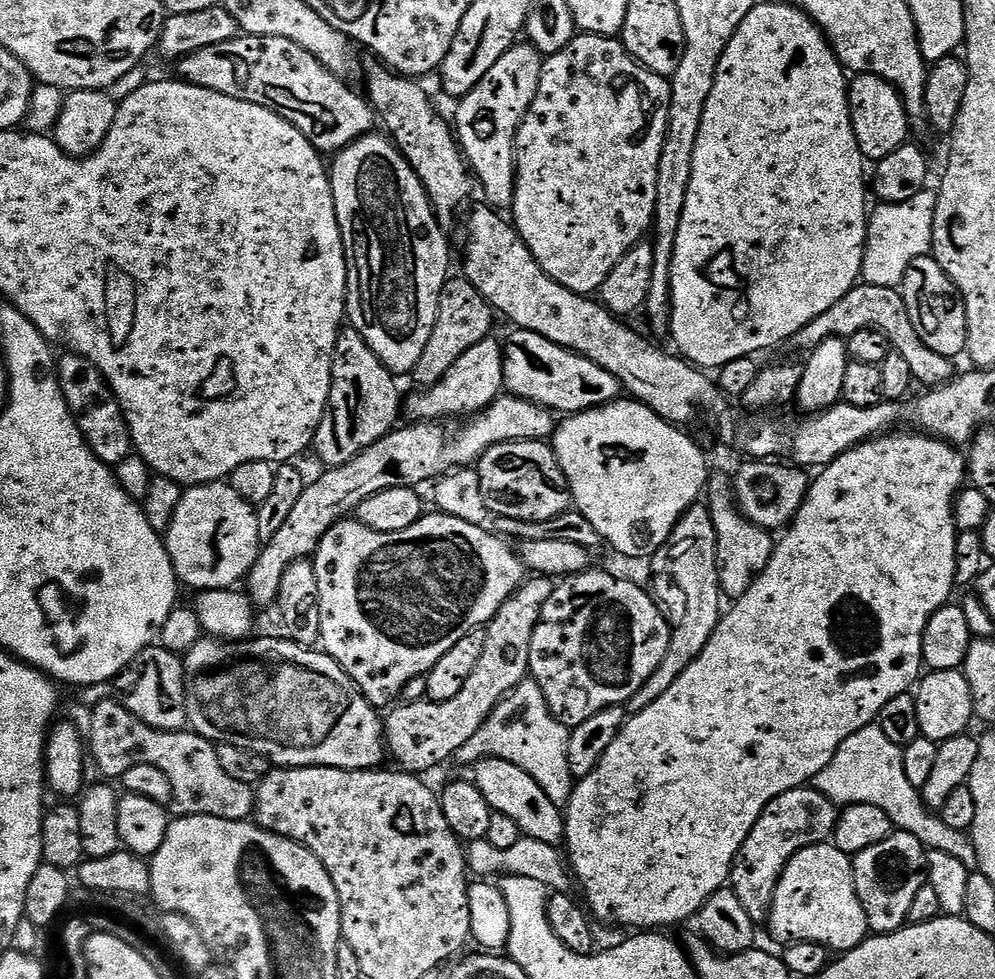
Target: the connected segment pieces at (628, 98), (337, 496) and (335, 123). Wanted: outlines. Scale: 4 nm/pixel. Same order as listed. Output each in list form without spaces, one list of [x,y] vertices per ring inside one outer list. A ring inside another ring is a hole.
[[[578,34],[570,42],[570,46],[558,50],[558,54],[545,59],[542,78],[538,82],[538,94],[534,94],[534,102],[516,135],[516,189],[512,199],[510,219],[516,233],[530,246],[531,253],[547,276],[554,278],[559,285],[566,287],[572,293],[580,295],[597,293],[606,275],[610,274],[621,258],[649,235],[654,202],[658,194],[658,158],[662,158],[662,142],[666,138],[668,129],[671,101],[671,83],[630,56],[619,39]]]
[[[502,394],[500,397],[493,402],[492,405],[488,408],[484,408],[480,412],[476,413],[475,416],[465,419],[458,428],[448,428],[452,426],[445,426],[440,422],[408,422],[408,425],[403,428],[403,426],[397,426],[392,429],[392,431],[387,432],[385,436],[381,438],[378,442],[374,442],[374,446],[370,446],[366,450],[362,450],[362,454],[358,454],[351,460],[350,462],[346,462],[342,466],[338,466],[337,468],[328,468],[324,470],[324,473],[321,474],[320,477],[317,478],[316,481],[305,483],[304,489],[302,490],[302,498],[298,498],[298,503],[294,505],[294,511],[286,517],[286,522],[283,523],[281,527],[278,529],[278,534],[274,534],[274,538],[270,538],[270,542],[261,547],[260,552],[256,555],[256,561],[254,562],[254,566],[249,570],[248,575],[246,577],[246,585],[248,584],[248,589],[246,589],[246,595],[251,601],[253,605],[257,609],[264,608],[267,604],[275,605],[280,598],[280,587],[282,586],[282,574],[286,574],[286,570],[290,570],[290,566],[296,560],[306,560],[309,559],[315,553],[316,548],[320,545],[320,540],[322,537],[331,530],[339,520],[345,519],[349,514],[355,513],[357,508],[362,502],[366,502],[368,498],[372,495],[378,494],[380,491],[390,490],[394,487],[408,487],[408,488],[416,488],[417,486],[421,486],[420,484],[424,484],[427,480],[430,482],[435,481],[437,478],[444,476],[447,473],[452,472],[457,469],[467,469],[469,466],[475,465],[482,454],[486,454],[486,450],[490,450],[490,446],[498,446],[502,442],[518,442],[519,440],[542,440],[547,441],[549,437],[551,437],[552,433],[555,432],[558,420],[554,415],[552,409],[544,408],[540,404],[535,404],[534,402],[530,402],[529,400],[523,400],[522,398],[518,398],[517,396],[513,396],[511,394]]]
[[[241,34],[230,42],[218,42],[218,46],[202,46],[202,50],[194,50],[194,54],[182,56],[178,61],[179,79],[185,84],[202,86],[206,90],[214,90],[218,94],[226,94],[230,98],[238,98],[242,102],[257,104],[263,108],[271,108],[286,122],[290,122],[302,135],[315,146],[321,154],[335,154],[348,145],[367,136],[377,127],[378,117],[372,111],[371,104],[363,95],[360,96],[343,80],[339,80],[314,54],[302,50],[298,42],[290,42],[290,38],[277,36],[250,36]]]

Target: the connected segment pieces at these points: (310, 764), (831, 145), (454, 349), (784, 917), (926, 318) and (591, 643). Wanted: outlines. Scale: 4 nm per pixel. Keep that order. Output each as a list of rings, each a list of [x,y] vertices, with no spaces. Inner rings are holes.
[[[260,636],[257,640],[245,638],[239,642],[229,642],[219,638],[201,638],[190,646],[190,650],[183,653],[184,662],[184,693],[186,694],[186,710],[188,711],[188,724],[191,731],[206,737],[216,744],[229,744],[242,746],[254,754],[262,754],[273,766],[281,768],[345,768],[351,772],[376,770],[386,760],[386,745],[384,743],[384,721],[381,713],[373,708],[372,704],[357,688],[356,683],[330,658],[323,650],[313,650],[311,647],[295,644],[294,641],[276,636]]]
[[[784,2],[784,4],[757,3],[756,8],[750,10],[750,14],[746,14],[742,26],[738,26],[734,38],[730,38],[730,46],[726,46],[726,50],[722,54],[722,62],[718,62],[718,70],[714,78],[714,90],[710,90],[710,98],[706,98],[706,110],[702,114],[702,126],[698,126],[698,142],[694,145],[694,174],[690,174],[690,190],[686,190],[686,210],[682,210],[682,226],[678,226],[678,238],[674,246],[670,340],[676,343],[675,351],[683,356],[688,363],[699,365],[701,363],[700,356],[720,356],[719,358],[731,358],[734,356],[755,357],[757,354],[760,354],[756,352],[764,352],[767,348],[772,348],[775,344],[782,343],[783,340],[791,341],[798,334],[798,330],[802,330],[802,326],[814,322],[814,318],[818,318],[818,314],[826,314],[826,310],[830,310],[830,306],[834,306],[834,302],[842,302],[842,298],[846,298],[846,294],[850,294],[850,290],[856,287],[861,279],[864,247],[867,245],[870,213],[868,196],[870,200],[870,192],[866,187],[866,172],[864,176],[866,161],[862,150],[858,146],[858,138],[854,138],[854,126],[850,122],[850,106],[848,105],[849,83],[850,80],[846,75],[846,69],[841,64],[840,59],[836,57],[836,51],[829,46],[827,38],[824,37],[824,31],[801,8],[794,7],[791,2]]]
[[[453,275],[442,286],[440,305],[436,315],[436,325],[430,334],[430,342],[426,342],[426,350],[422,350],[422,358],[412,367],[411,379],[417,380],[417,385],[431,386],[436,384],[470,346],[478,346],[478,342],[489,339],[492,332],[492,316],[494,309],[486,302],[486,298],[463,275]]]
[[[825,842],[798,850],[778,880],[778,886],[768,910],[766,928],[776,940],[783,942],[818,942],[836,954],[857,948],[870,935],[866,910],[858,898],[852,869],[853,857]]]
[[[931,254],[916,258],[910,264],[902,285],[902,295],[910,310],[914,330],[918,330],[918,338],[922,338],[922,342],[926,342],[926,346],[930,346],[934,354],[949,358],[965,355],[968,347],[968,327],[964,295]]]
[[[579,572],[576,576],[563,577],[553,587],[550,598],[546,598],[546,606],[542,606],[540,621],[530,642],[528,670],[542,690],[553,716],[559,716],[566,725],[575,726],[586,722],[586,718],[594,718],[594,714],[602,710],[624,706],[642,690],[643,684],[666,658],[671,632],[665,613],[634,581],[619,580],[608,572]]]

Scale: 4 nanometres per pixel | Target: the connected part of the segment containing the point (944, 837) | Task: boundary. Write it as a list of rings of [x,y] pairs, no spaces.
[[[879,723],[867,724],[858,730],[858,734],[850,734],[850,738],[838,746],[838,754],[830,758],[830,766],[826,766],[826,770],[816,775],[814,786],[837,806],[878,806],[878,810],[884,811],[886,818],[890,818],[893,829],[914,834],[924,848],[950,854],[970,870],[979,869],[978,850],[974,850],[971,835],[946,826],[939,814],[926,807],[921,789],[910,786],[906,769],[902,767],[903,753],[903,748],[894,746],[894,742],[882,734]]]

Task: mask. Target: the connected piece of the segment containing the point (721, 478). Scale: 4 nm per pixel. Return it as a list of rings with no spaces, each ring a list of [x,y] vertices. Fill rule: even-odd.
[[[713,471],[706,485],[706,505],[712,512],[714,530],[717,531],[717,572],[720,591],[725,597],[735,598],[746,594],[750,586],[766,570],[772,557],[774,536],[769,529],[759,528],[740,511],[734,495],[734,484],[724,472]]]

